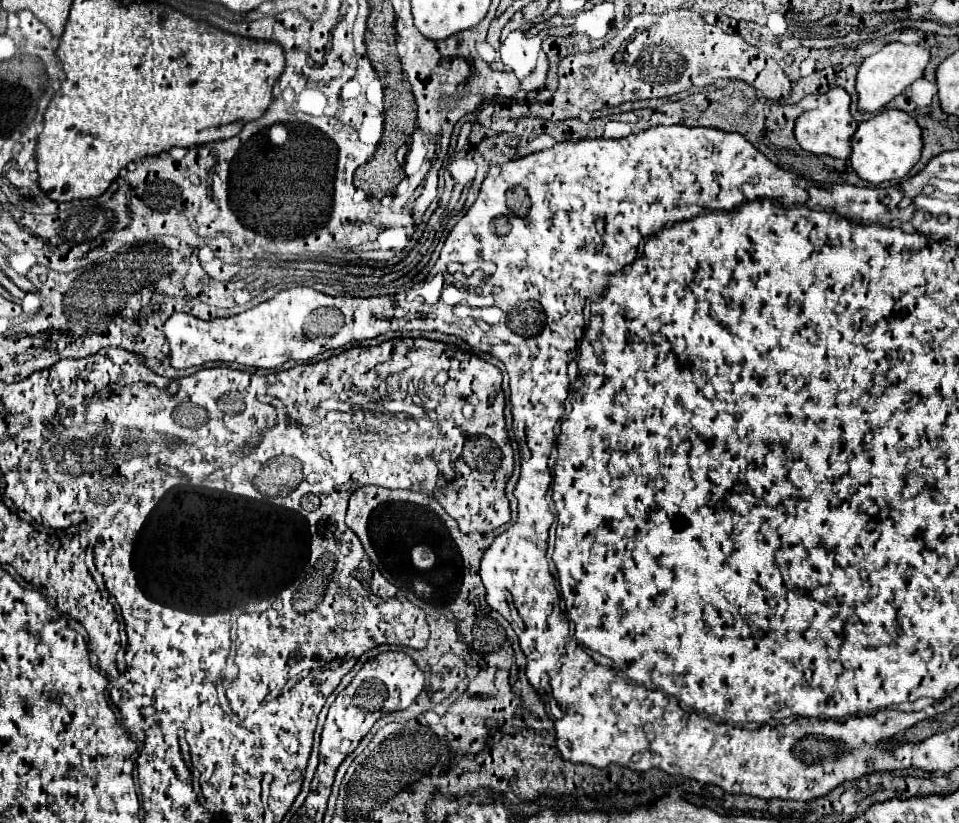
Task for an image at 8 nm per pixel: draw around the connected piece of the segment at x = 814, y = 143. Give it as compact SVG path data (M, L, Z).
M833 87L827 93L821 93L817 97L817 107L811 111L803 111L795 119L795 139L803 147L803 151L809 151L813 155L829 155L837 159L847 159L851 155L851 137L857 129L857 121L849 113L851 97L843 87Z

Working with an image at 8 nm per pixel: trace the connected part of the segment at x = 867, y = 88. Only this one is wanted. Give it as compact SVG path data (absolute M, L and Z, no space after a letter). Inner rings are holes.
M887 43L875 55L867 57L859 65L855 91L857 91L857 109L861 113L879 111L899 93L903 93L913 81L923 77L923 71L929 63L929 49L921 45L905 45L905 43Z

